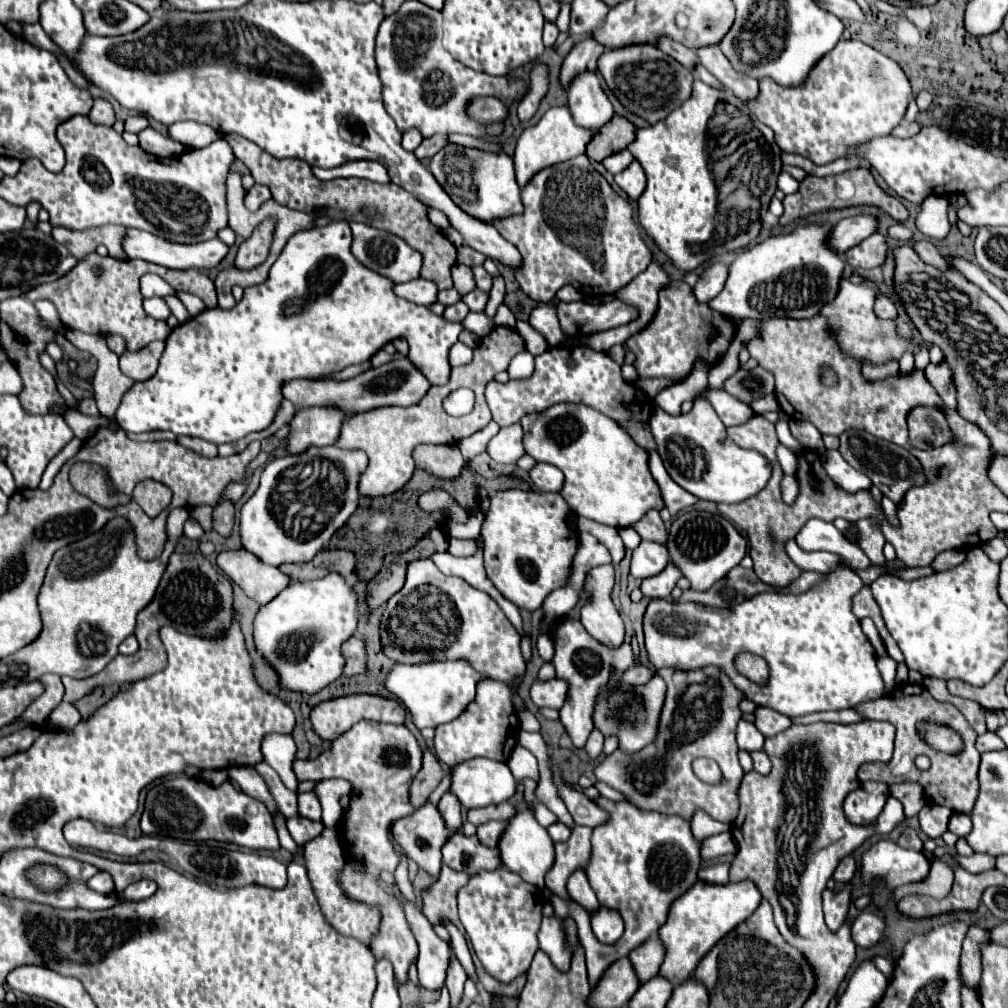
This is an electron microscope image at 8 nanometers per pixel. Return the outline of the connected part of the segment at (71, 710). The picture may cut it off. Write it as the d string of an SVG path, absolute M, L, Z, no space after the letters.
M66 701L60 703L50 715L50 725L54 729L72 729L74 725L78 725L78 721L82 721L78 709Z

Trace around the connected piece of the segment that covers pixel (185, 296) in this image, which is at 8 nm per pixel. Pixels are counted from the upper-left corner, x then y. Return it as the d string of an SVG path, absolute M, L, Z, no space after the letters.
M176 291L176 297L184 303L184 307L188 309L188 313L194 317L198 313L204 311L204 303L196 297L196 295L190 295L190 293L182 293L182 291Z

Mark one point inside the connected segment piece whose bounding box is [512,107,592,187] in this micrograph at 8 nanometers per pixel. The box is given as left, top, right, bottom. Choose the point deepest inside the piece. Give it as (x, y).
(555, 138)

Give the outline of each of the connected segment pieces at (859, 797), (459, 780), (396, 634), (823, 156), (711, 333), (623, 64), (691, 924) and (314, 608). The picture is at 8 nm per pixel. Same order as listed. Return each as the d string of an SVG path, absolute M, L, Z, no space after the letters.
M864 781L856 791L848 793L844 799L844 813L852 825L872 825L876 823L890 791L886 783Z
M468 759L452 767L452 777L450 777L450 793L454 793L460 801L462 807L474 809L474 807L486 807L486 805L498 805L502 801L508 801L514 795L516 789L516 779L510 773L506 763L498 763L492 759Z
M430 559L412 561L404 587L384 605L380 645L384 655L396 663L420 665L424 661L466 659L478 673L502 683L514 683L526 671L520 635L502 609L464 579L440 573Z
M842 39L818 61L802 87L788 89L762 79L758 97L746 105L758 121L774 131L782 151L808 157L816 165L826 165L844 157L850 145L890 135L902 121L910 97L910 81L896 61L862 41Z
M670 281L658 293L658 309L656 309L652 321L642 331L632 335L626 341L626 347L636 355L634 367L636 367L640 379L666 377L666 379L672 379L672 381L680 383L694 371L696 363L702 363L706 367L716 365L720 361L720 357L726 353L726 349L730 347L730 343L734 341L734 335L736 335L736 323L732 319L726 319L726 315L714 311L708 303L700 303L694 297L692 287L686 281Z
M632 45L624 49L614 49L602 53L598 59L598 71L602 73L606 85L616 95L616 99L634 115L642 117L650 125L666 119L666 115L678 105L682 105L692 93L692 73L678 65L666 53L660 53L654 45Z
M696 881L686 895L682 895L674 905L670 905L670 913L666 923L660 927L658 935L666 949L664 961L660 965L658 975L666 977L674 987L690 977L700 959L708 953L710 947L716 945L728 931L732 931L738 923L746 921L754 909L758 907L762 895L752 881L728 883L728 885L710 885L704 881Z
M338 573L324 579L292 583L254 617L256 651L276 671L280 687L286 691L314 695L342 675L344 657L340 645L356 631L356 595Z

